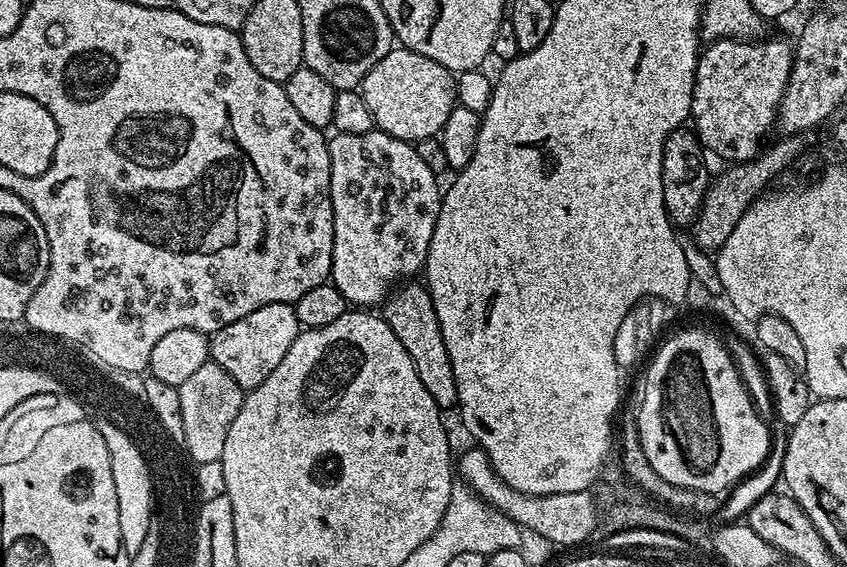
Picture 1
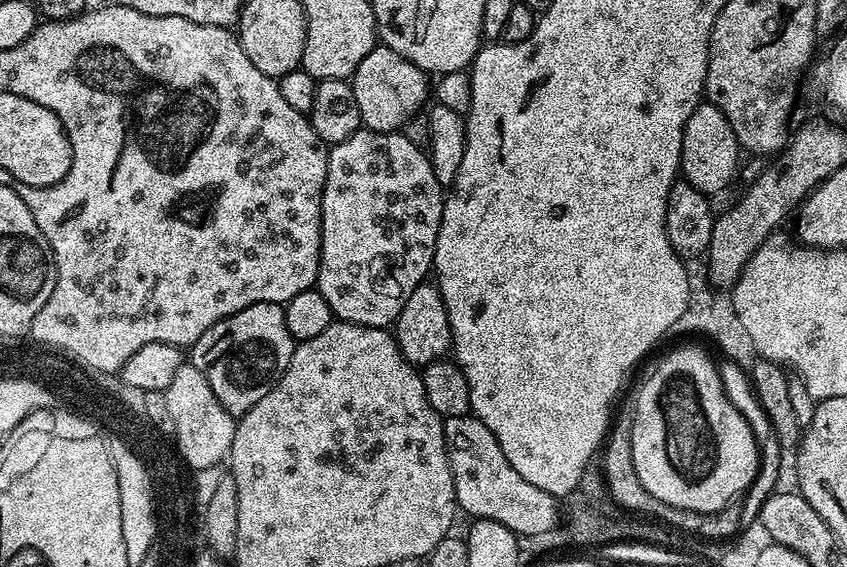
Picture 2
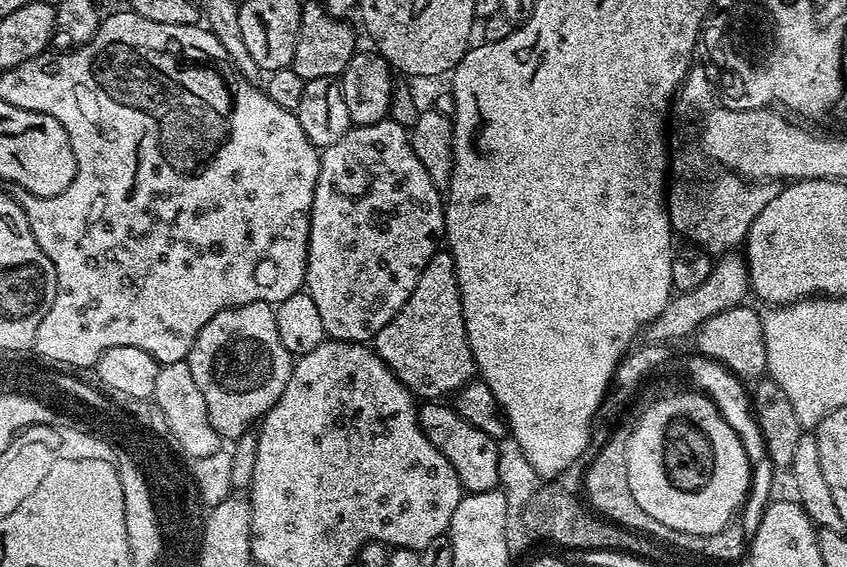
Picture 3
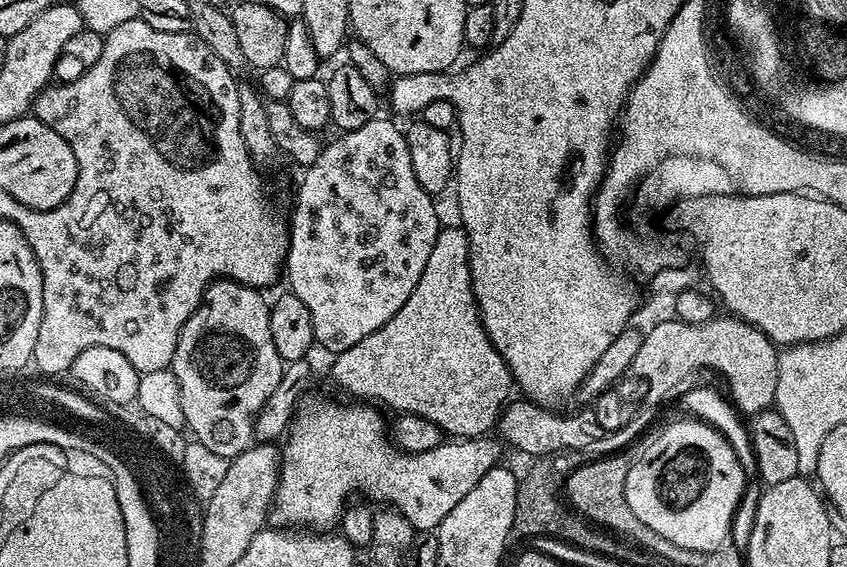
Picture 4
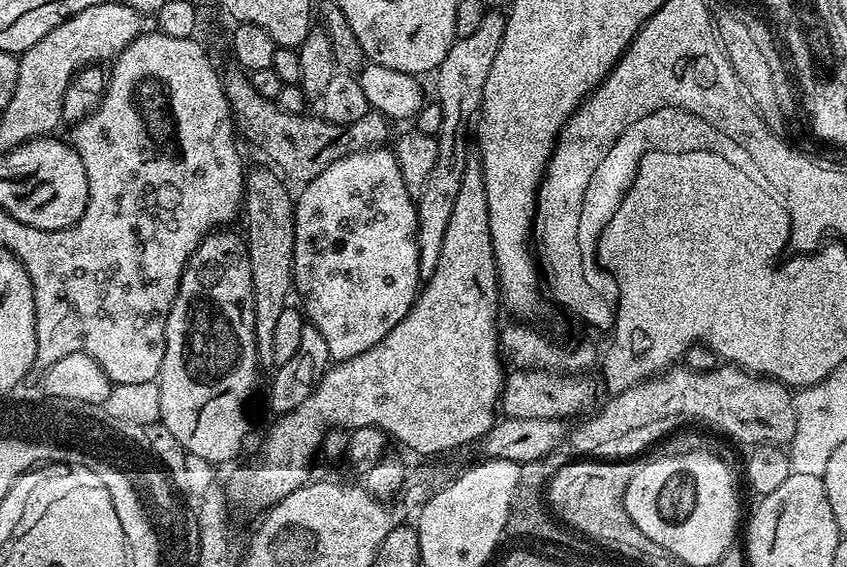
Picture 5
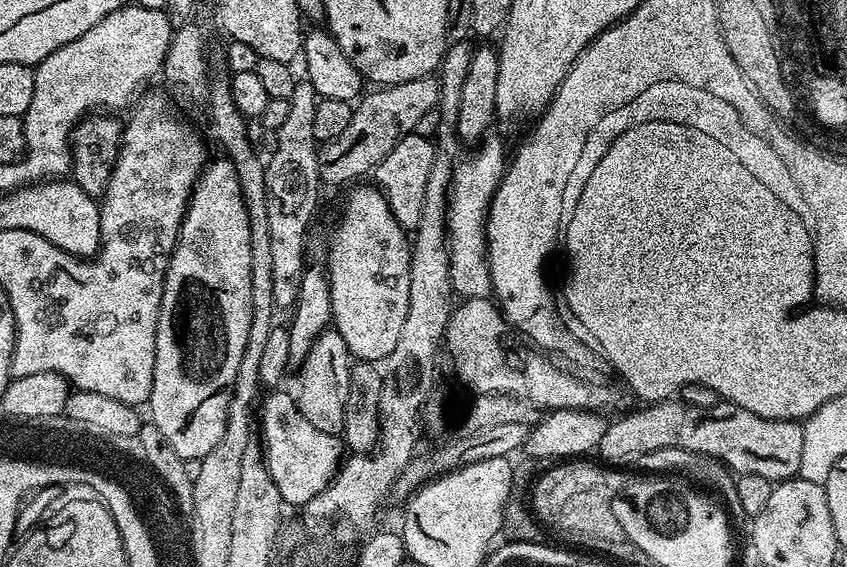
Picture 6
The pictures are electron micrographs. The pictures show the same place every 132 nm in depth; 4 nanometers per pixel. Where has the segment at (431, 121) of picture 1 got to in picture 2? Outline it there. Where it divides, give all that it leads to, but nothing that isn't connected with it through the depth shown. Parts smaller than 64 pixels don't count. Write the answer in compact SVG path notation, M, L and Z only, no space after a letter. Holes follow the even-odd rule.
M383 46L372 48L370 54L366 54L362 62L358 62L358 70L354 70L350 83L354 99L358 102L361 125L370 132L400 130L413 115L425 107L424 99L427 96L429 99L430 96L429 73Z

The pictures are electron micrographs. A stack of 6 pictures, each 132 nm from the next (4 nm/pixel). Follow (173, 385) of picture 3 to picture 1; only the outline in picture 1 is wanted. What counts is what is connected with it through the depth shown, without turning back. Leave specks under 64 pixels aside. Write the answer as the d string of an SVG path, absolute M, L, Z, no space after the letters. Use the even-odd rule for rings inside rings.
M211 362L198 366L198 370L194 370L194 374L190 374L190 378L186 378L186 382L178 385L180 397L182 398L182 434L187 439L188 449L193 458L194 463L201 466L206 462L214 462L222 458L222 446L226 446L226 433L230 430L230 422L234 422L234 418L238 418L238 410L242 410L242 402L246 395L245 389L238 386L238 382L234 382L234 378L230 378L230 374L226 374L226 370L222 370L222 366Z

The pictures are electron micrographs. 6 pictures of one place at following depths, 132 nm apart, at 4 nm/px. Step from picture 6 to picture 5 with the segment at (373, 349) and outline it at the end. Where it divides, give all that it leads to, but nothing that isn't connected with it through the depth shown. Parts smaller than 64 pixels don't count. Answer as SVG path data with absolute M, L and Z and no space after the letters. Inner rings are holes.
M388 146L363 148L354 154L346 154L346 158L338 158L338 162L326 166L326 170L322 170L322 174L318 174L318 178L303 185L299 192L300 197L298 194L294 200L295 216L293 218L294 270L292 271L292 282L294 292L297 297L300 295L301 302L299 301L299 303L302 305L305 317L310 321L311 327L318 329L322 338L326 338L326 350L329 357L336 362L354 358L358 354L370 350L370 346L382 342L382 338L386 338L386 334L390 334L390 330L394 330L394 326L398 326L398 322L402 322L402 318L406 318L406 314L412 309L412 303L416 301L418 289L422 284L418 266L418 242L416 241L418 234L416 202L410 194L410 190L406 190L406 182L402 182L402 170L398 170L396 153Z

